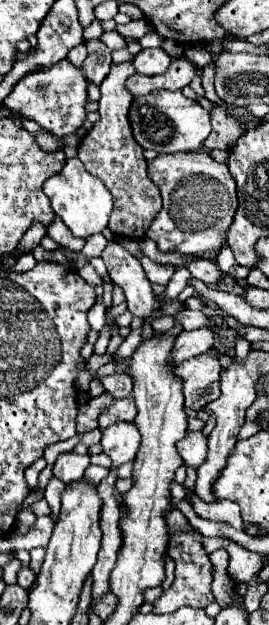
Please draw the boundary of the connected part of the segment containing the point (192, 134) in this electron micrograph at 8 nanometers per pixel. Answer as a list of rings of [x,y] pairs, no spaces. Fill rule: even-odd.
[[[154,91],[144,97],[136,97],[130,107],[130,125],[134,139],[156,153],[178,153],[178,151],[198,151],[206,137],[212,133],[210,113],[192,99],[186,99],[182,91]]]

